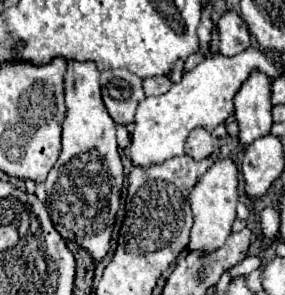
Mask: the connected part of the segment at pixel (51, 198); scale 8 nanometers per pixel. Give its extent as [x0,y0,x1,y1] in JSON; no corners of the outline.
[44,60,124,264]

